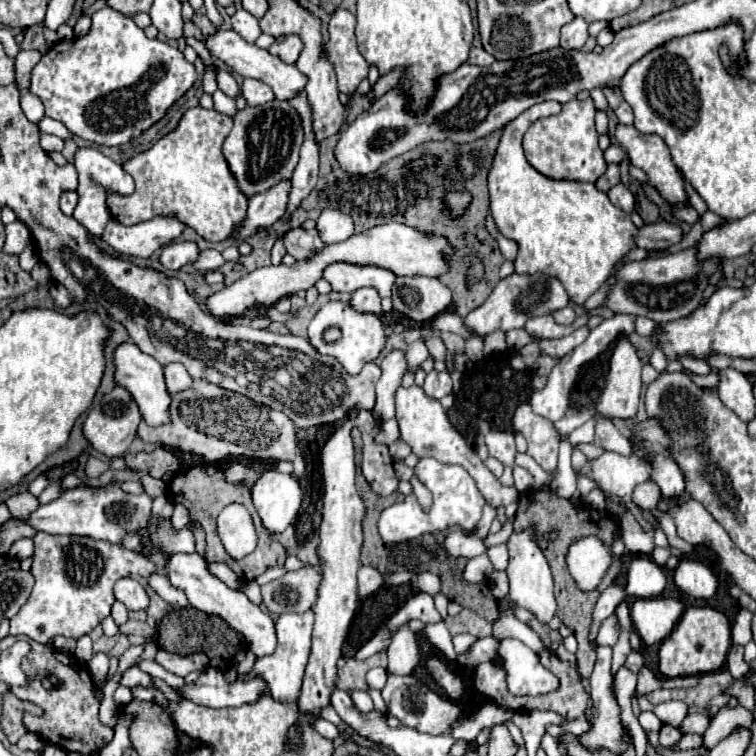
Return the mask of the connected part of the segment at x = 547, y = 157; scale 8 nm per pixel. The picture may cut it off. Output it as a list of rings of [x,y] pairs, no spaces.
[[[574,99],[562,105],[562,111],[558,115],[532,123],[524,135],[524,153],[528,163],[542,175],[552,179],[574,179],[594,183],[606,171],[606,161],[602,157],[602,149],[598,147],[594,113],[596,107],[590,99]]]

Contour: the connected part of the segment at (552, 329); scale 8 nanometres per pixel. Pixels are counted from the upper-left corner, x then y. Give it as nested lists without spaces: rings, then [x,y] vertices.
[[[542,315],[542,317],[530,317],[530,321],[526,321],[524,329],[526,329],[528,333],[534,333],[534,335],[540,337],[540,339],[544,339],[544,337],[562,337],[562,335],[572,333],[572,331],[576,331],[578,327],[582,327],[582,325],[586,323],[586,319],[588,319],[588,315],[586,315],[586,317],[578,317],[578,319],[574,321],[574,325],[564,327],[564,325],[558,325],[550,315]]]

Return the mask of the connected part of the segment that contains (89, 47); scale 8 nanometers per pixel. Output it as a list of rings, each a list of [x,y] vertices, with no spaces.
[[[104,7],[92,15],[92,27],[84,37],[58,41],[36,63],[30,75],[30,93],[40,97],[48,117],[62,121],[74,135],[80,135],[82,127],[78,123],[90,123],[90,135],[112,137],[112,147],[118,147],[140,137],[146,129],[158,123],[166,111],[194,85],[194,81],[196,69],[184,59],[180,49],[158,39],[146,39],[144,31],[138,29],[132,19]]]

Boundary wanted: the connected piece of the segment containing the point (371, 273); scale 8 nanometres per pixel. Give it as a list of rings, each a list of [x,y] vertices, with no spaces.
[[[328,265],[322,277],[330,283],[332,291],[356,291],[360,287],[376,287],[380,297],[390,297],[396,275],[388,269],[378,269],[376,265]]]

